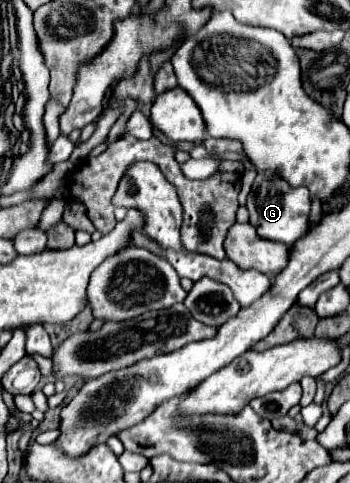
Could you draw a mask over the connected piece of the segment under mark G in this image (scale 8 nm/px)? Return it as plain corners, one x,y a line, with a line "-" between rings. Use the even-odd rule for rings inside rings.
258,172
246,202
246,208
250,212
250,224
256,228
258,236
282,242
286,246
294,244
294,240
304,236
304,232
308,230
310,206
310,190
306,186
290,188
290,184
286,184
286,180
278,176
278,172

